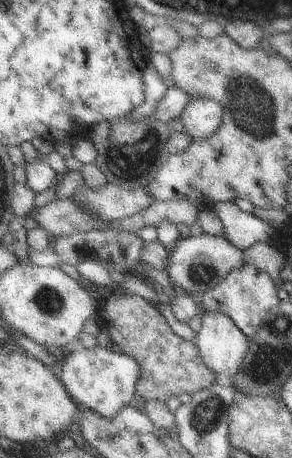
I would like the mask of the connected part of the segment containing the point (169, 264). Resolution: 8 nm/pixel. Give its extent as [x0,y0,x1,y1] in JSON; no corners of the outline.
[165,234,243,297]

